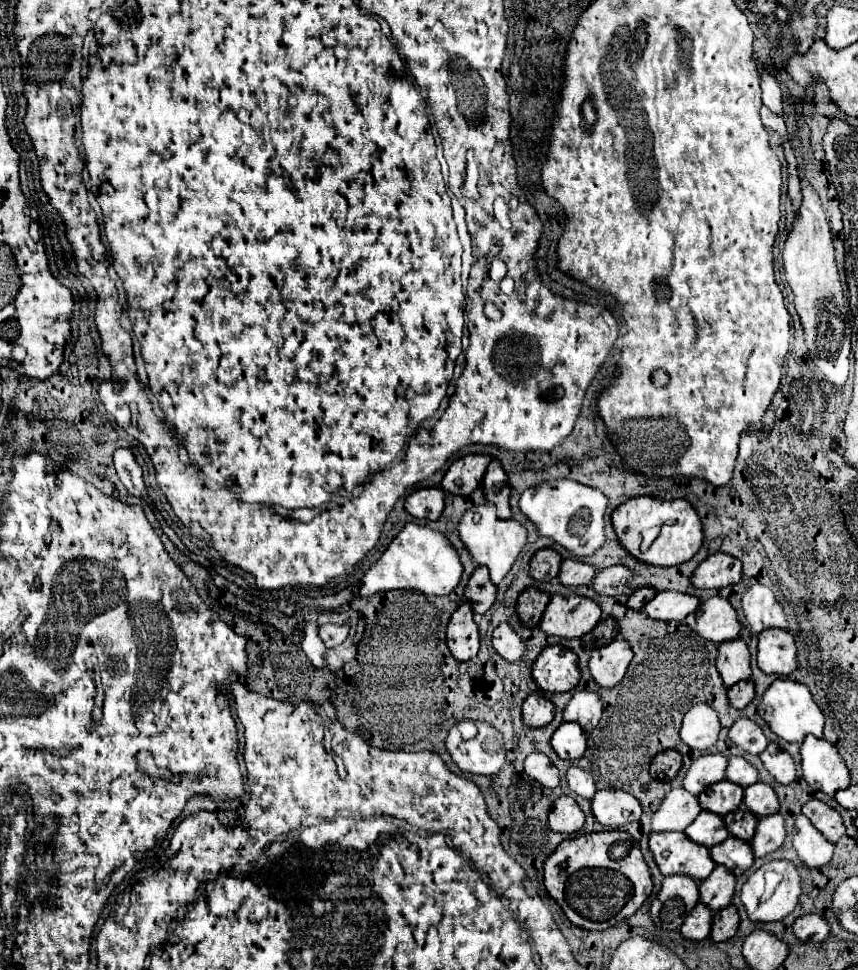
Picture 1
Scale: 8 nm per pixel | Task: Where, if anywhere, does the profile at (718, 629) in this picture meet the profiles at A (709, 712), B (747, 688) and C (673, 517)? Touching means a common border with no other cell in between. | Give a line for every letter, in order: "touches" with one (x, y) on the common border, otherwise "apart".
A: apart
B: apart
C: apart

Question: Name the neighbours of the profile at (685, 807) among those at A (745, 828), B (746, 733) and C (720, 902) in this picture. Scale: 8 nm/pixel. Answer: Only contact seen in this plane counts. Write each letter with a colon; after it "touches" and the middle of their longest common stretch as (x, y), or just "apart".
A: apart
B: apart
C: apart

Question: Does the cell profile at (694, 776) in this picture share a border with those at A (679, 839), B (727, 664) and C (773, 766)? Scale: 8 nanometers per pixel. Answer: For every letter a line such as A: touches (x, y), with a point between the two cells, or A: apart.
A: apart
B: apart
C: apart

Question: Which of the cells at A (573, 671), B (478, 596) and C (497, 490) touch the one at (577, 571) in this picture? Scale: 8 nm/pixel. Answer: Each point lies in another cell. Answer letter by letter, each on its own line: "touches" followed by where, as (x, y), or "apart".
A: apart
B: apart
C: apart

